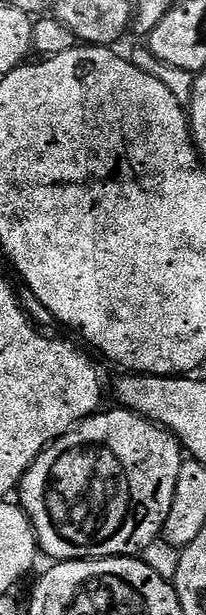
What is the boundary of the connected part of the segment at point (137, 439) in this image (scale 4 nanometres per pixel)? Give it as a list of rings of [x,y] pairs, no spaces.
[[[124,408],[112,409],[94,414],[54,440],[21,478],[19,505],[37,534],[40,553],[53,558],[49,560],[74,562],[80,558],[141,556],[149,544],[162,537],[175,500],[183,447],[163,427]]]

